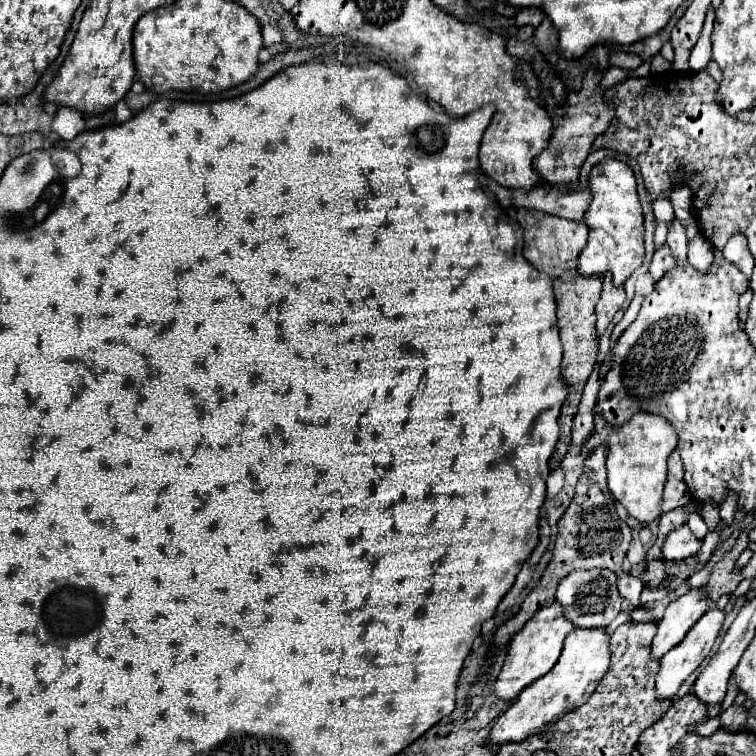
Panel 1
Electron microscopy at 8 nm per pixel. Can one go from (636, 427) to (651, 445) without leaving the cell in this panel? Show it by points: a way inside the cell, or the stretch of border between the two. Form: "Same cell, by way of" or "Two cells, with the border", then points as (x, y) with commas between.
Same cell, by way of (647, 444)

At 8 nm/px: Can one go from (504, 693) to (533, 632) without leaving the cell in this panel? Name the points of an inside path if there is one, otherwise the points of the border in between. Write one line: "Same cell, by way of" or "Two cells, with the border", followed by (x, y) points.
Same cell, by way of (518, 683), (532, 673)

